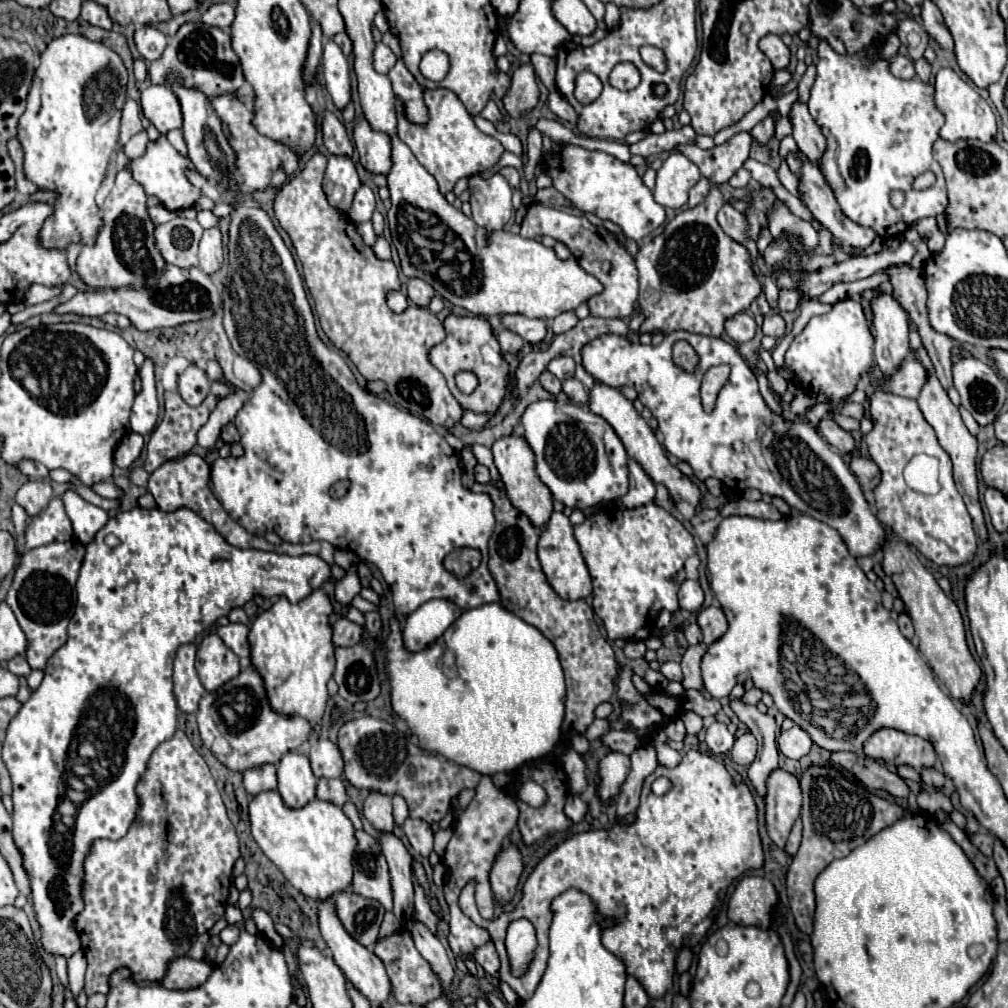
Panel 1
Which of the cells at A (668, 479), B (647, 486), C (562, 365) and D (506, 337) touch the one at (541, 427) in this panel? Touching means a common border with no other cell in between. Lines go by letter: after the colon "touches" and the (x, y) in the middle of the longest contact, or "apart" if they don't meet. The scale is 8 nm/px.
A: touches (617, 436)
B: touches (628, 481)
C: apart
D: apart

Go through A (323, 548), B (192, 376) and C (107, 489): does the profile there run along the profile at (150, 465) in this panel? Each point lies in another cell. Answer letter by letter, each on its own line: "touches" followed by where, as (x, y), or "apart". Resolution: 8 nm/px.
A: touches (170, 460)
B: touches (190, 404)
C: apart

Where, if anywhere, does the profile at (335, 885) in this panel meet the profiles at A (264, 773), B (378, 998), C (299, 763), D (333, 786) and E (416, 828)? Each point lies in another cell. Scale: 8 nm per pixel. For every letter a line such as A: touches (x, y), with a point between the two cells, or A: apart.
A: touches (261, 791)
B: touches (324, 898)
C: touches (292, 806)
D: touches (329, 802)
E: apart

